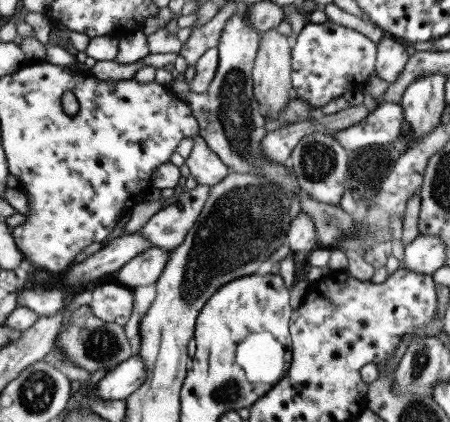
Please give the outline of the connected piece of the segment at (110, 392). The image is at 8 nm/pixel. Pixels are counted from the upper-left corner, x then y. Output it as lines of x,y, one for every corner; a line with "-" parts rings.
139,355
121,361
109,369
96,383
96,396
100,400
126,400
144,383
145,367

